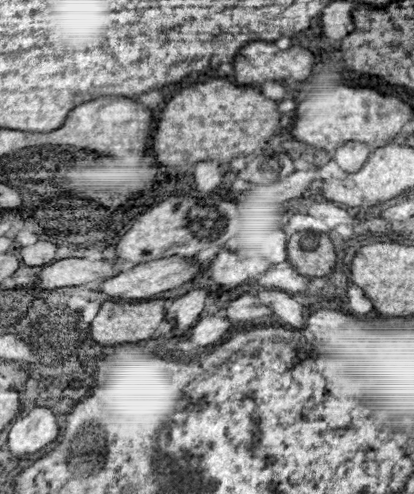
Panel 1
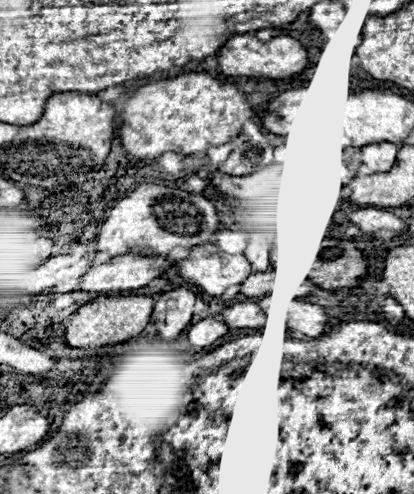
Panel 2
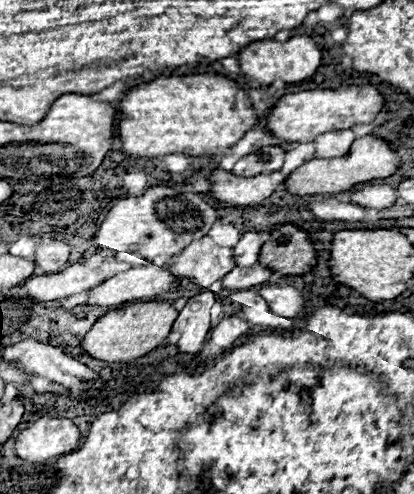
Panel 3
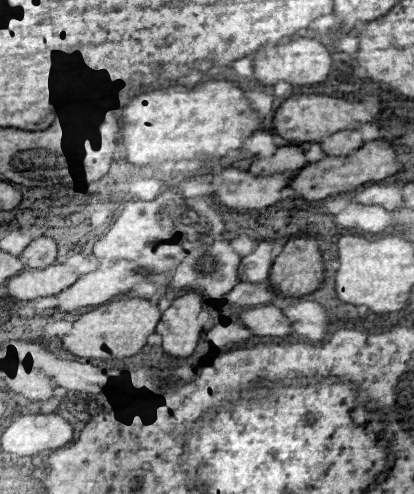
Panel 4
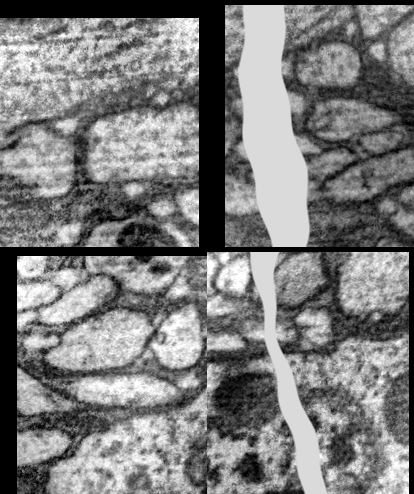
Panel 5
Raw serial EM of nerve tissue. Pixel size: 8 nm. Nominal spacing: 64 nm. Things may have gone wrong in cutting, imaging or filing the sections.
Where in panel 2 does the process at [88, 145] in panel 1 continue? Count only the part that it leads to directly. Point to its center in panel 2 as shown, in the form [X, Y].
[74, 140]

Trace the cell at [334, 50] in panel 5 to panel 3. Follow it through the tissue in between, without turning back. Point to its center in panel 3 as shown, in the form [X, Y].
[299, 59]

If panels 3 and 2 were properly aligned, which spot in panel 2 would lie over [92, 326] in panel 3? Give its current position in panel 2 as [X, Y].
[66, 318]

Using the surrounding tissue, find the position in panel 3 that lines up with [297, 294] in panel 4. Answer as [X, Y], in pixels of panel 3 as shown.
[282, 280]

